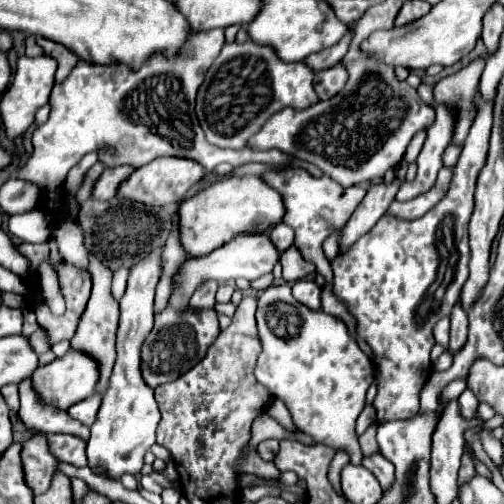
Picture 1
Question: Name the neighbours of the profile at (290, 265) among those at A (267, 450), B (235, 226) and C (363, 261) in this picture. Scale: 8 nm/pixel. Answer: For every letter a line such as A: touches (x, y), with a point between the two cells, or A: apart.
A: apart
B: apart
C: apart

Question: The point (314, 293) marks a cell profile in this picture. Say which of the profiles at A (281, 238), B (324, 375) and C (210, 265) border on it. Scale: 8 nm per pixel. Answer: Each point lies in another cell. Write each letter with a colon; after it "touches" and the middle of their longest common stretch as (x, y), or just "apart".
A: apart
B: touches (301, 302)
C: apart

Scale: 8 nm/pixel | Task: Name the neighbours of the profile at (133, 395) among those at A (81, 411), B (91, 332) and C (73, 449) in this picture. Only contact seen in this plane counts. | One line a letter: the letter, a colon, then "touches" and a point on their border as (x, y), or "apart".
A: touches (97, 411)
B: touches (114, 348)
C: touches (86, 454)

